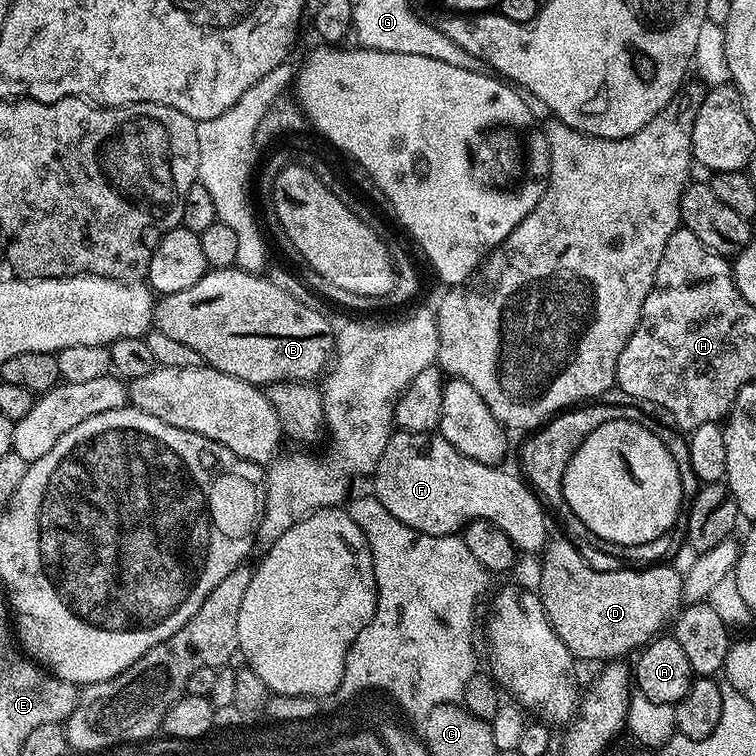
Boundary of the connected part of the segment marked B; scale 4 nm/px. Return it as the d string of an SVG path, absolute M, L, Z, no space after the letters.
M235 266L214 268L198 278L190 290L178 290L178 294L160 296L154 304L154 328L202 354L207 367L245 380L248 384L308 384L319 381L333 359L334 324L332 328L331 322L322 313L315 312L300 299L299 295L291 296L286 294L286 290L278 290L271 278L255 272L244 272Z

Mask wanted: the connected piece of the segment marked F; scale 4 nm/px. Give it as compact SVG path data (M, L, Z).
M393 431L390 442L386 442L386 450L382 450L382 458L371 477L371 491L386 506L398 522L410 526L421 536L450 536L459 533L465 524L472 520L494 522L510 542L521 553L543 553L545 544L550 539L548 520L544 517L545 505L535 491L519 475L503 472L503 467L495 464L483 464L466 454L462 454L446 438L430 432Z

